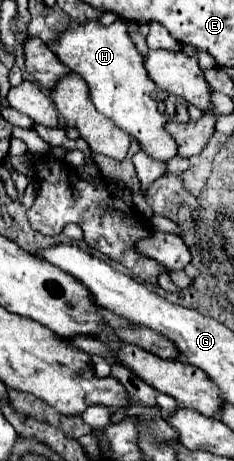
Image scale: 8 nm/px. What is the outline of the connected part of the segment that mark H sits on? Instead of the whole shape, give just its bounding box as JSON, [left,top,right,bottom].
[54,20,178,162]

